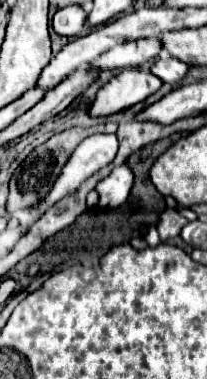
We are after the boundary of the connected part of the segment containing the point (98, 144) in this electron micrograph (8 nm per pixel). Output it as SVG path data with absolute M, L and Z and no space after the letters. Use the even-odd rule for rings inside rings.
M115 133L91 135L83 143L79 143L79 147L73 151L69 161L63 165L59 179L53 183L51 191L35 205L35 209L45 211L47 207L55 205L63 197L77 193L83 181L87 181L93 173L107 167L115 159L117 147L119 143L117 143Z

